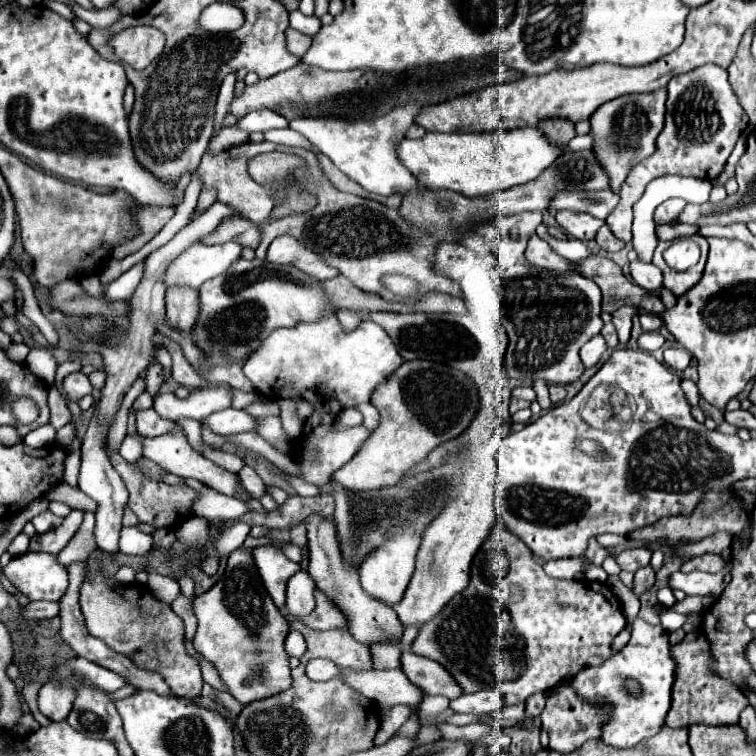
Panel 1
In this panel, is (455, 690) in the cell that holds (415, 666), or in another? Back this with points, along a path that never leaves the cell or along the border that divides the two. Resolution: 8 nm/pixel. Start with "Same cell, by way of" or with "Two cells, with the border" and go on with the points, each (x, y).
Same cell, by way of (436, 673)

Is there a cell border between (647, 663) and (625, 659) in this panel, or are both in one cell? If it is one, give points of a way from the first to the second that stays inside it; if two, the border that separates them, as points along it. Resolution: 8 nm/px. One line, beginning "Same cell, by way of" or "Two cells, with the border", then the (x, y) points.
Same cell, by way of (636, 660)

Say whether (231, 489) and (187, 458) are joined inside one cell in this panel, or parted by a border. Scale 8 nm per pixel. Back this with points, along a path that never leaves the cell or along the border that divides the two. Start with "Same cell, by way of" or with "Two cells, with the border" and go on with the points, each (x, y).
Same cell, by way of (210, 473)

